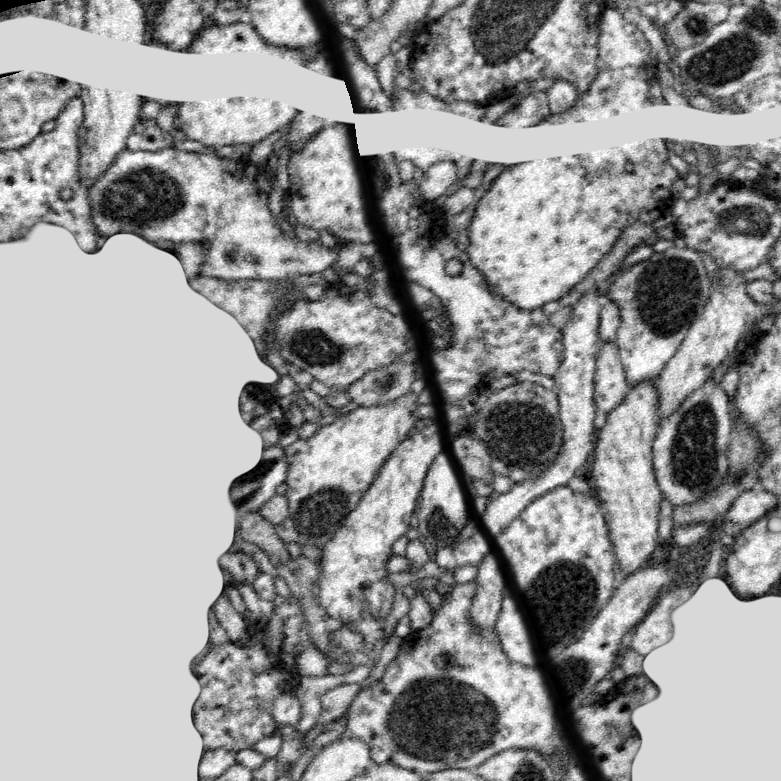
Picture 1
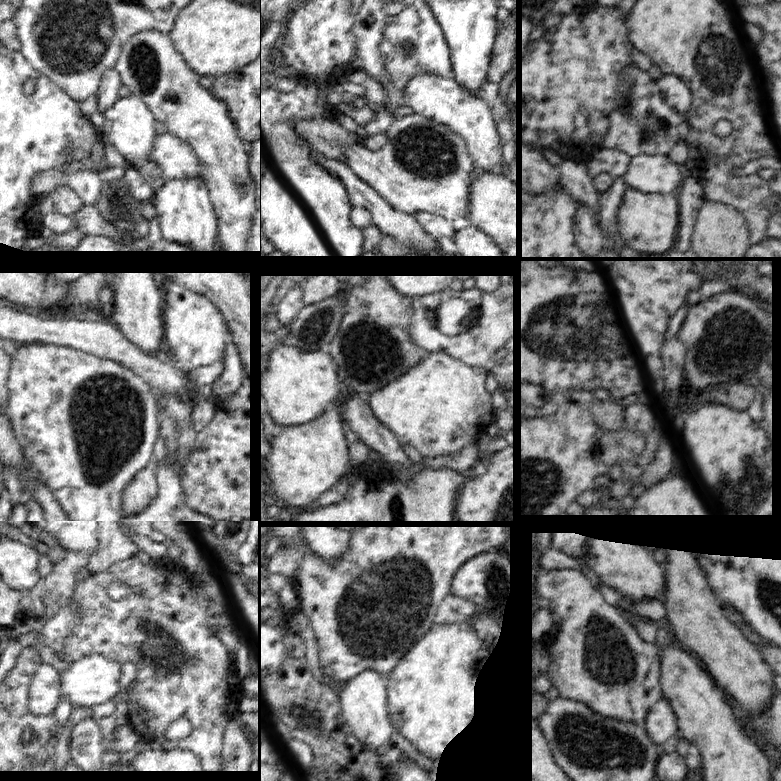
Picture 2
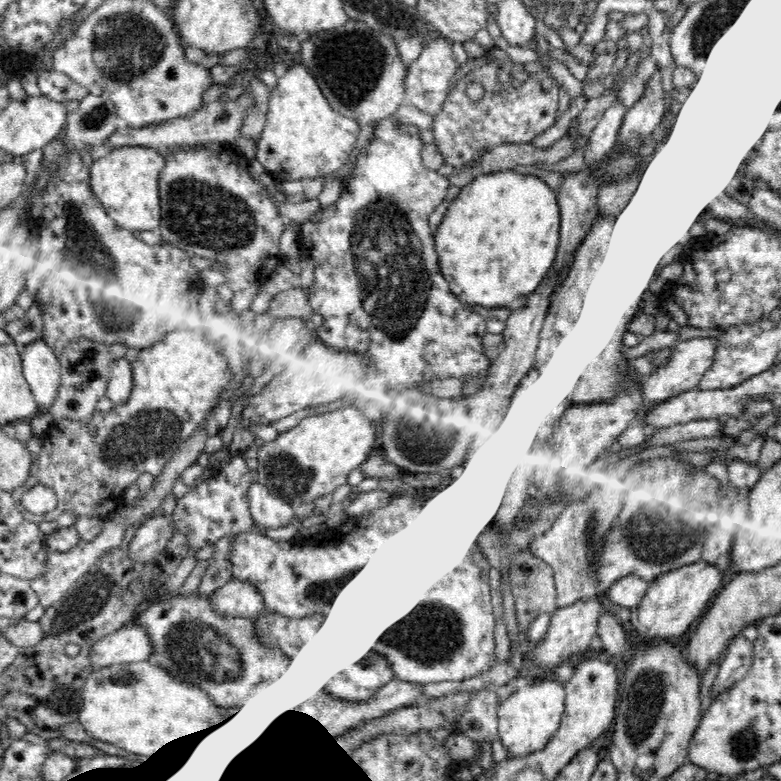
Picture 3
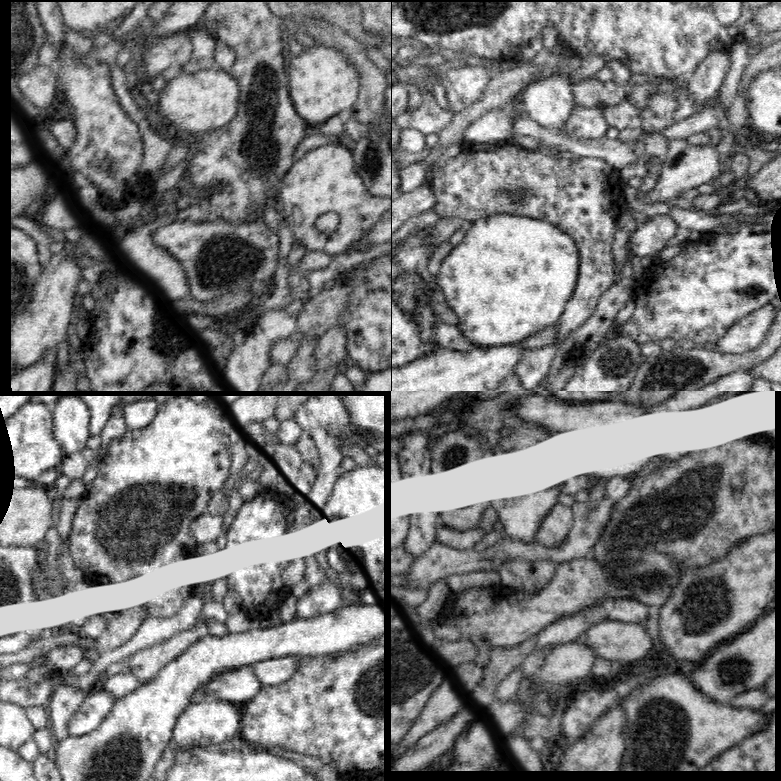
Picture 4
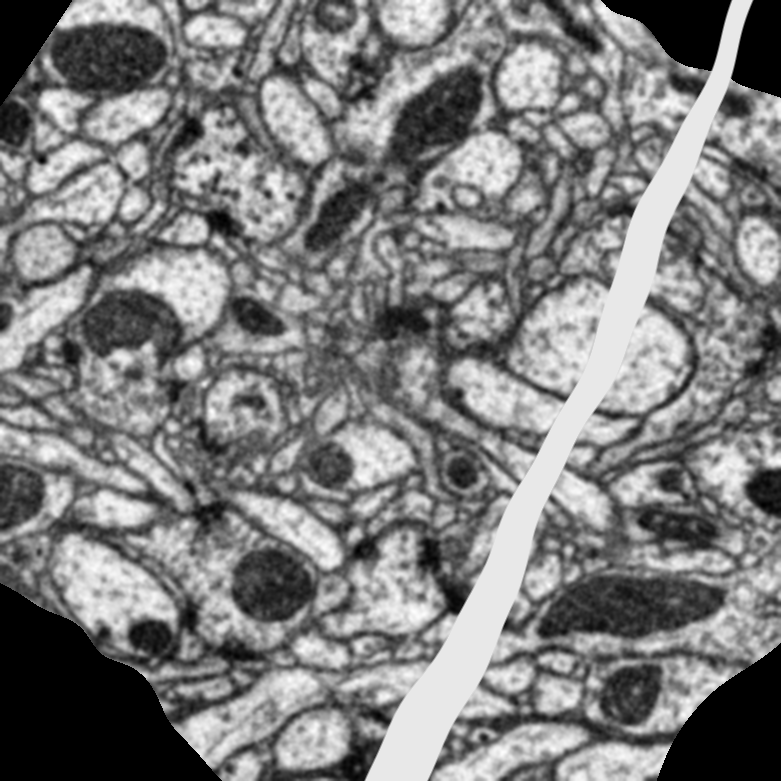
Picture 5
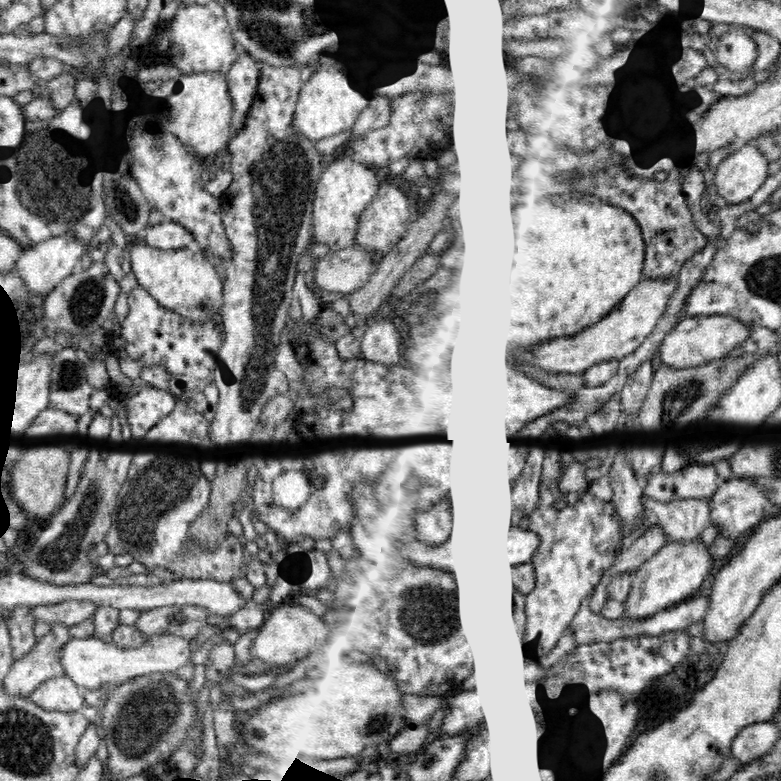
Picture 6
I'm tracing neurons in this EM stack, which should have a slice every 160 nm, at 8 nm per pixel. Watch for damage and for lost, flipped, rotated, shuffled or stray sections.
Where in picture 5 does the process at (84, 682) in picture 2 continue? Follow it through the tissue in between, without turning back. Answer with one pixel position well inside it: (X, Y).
(758, 250)

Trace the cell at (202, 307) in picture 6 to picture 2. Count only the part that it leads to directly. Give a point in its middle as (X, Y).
(216, 36)

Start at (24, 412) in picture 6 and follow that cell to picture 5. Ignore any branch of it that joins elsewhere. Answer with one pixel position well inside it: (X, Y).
(117, 121)

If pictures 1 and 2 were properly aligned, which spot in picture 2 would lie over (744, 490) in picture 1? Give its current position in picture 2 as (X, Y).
(650, 715)

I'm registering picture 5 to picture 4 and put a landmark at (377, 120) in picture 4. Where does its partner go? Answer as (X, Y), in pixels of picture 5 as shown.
(569, 132)

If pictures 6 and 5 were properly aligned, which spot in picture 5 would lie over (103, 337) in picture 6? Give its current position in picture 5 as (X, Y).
(191, 126)

